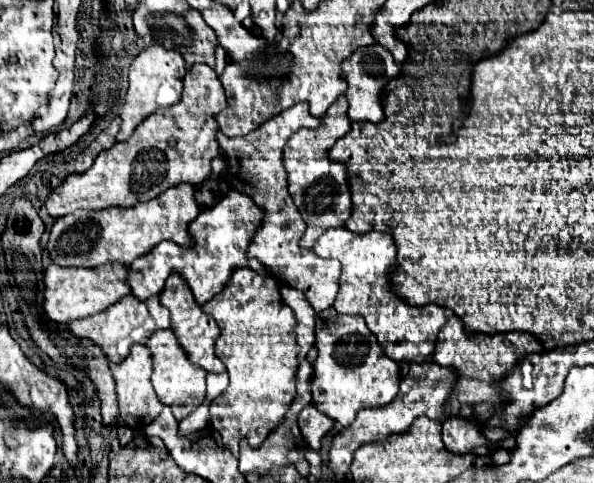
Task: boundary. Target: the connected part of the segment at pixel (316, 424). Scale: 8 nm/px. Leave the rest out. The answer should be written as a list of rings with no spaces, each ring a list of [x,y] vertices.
[[[309,403],[301,413],[299,413],[299,427],[301,427],[301,433],[307,441],[307,445],[313,449],[313,451],[319,451],[321,449],[321,439],[333,429],[335,421],[327,415],[323,415],[313,403]]]

